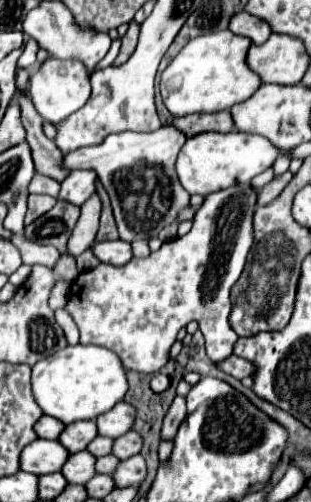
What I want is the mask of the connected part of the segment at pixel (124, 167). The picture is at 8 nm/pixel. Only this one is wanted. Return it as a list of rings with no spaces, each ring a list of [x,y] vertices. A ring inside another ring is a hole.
[[[171,124],[155,132],[119,132],[109,134],[101,144],[79,148],[63,156],[69,170],[93,170],[101,178],[113,206],[119,238],[125,242],[149,240],[177,218],[177,212],[189,204],[189,194],[179,184],[175,160],[185,144],[185,136]]]

